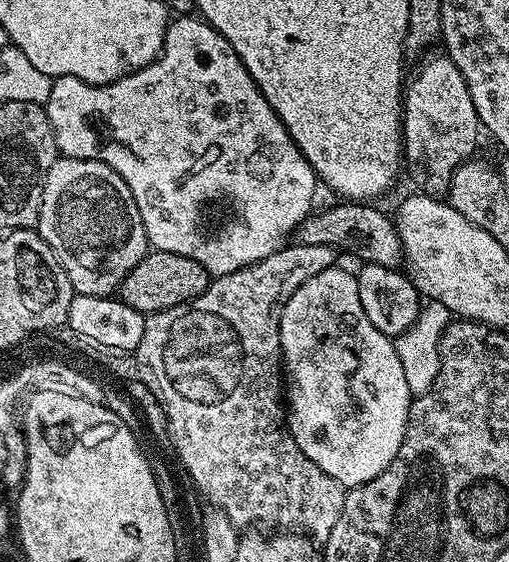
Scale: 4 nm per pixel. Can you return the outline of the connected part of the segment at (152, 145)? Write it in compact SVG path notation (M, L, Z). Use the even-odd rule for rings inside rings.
M177 16L170 21L161 54L139 72L123 76L117 82L106 86L87 84L75 76L54 78L51 96L43 105L47 112L47 120L51 120L51 132L55 132L57 149L64 157L95 160L107 164L107 168L115 171L127 184L127 188L131 188L131 196L135 196L139 216L143 216L143 228L147 232L150 247L154 251L162 250L190 257L198 261L210 276L220 276L255 264L286 245L288 238L285 237L288 234L290 237L296 231L297 225L311 213L311 196L319 179L317 173L311 168L311 164L307 164L303 152L299 152L295 140L291 140L275 108L271 108L263 92L259 92L255 80L239 60L235 48L231 48L231 44L227 44L225 37L216 28L210 26L204 18L189 17L193 16Z

